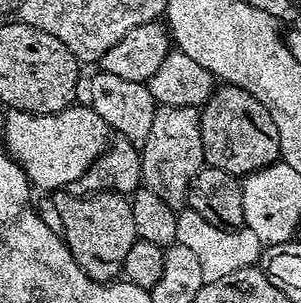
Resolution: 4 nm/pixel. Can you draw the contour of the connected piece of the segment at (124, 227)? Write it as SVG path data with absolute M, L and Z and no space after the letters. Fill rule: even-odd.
M55 191L50 194L50 197L51 205L55 208L56 215L59 216L60 226L58 225L58 228L61 230L63 242L67 244L67 249L73 255L73 259L77 259L81 271L85 271L85 275L94 281L116 280L123 272L126 252L137 240L130 200L124 194L117 192L94 192L79 196L64 191Z

